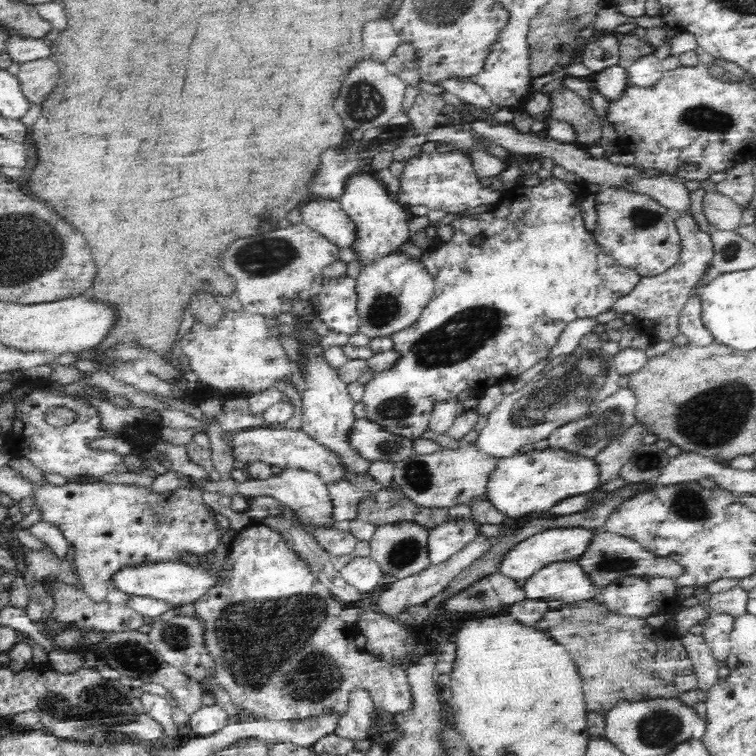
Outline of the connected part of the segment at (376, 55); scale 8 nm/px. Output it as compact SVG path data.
M370 20L364 24L362 30L364 48L370 50L372 60L386 62L395 49L401 44L400 37L395 28L392 28L390 20Z

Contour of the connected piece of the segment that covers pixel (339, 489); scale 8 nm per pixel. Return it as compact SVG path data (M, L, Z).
M358 474L353 479L327 485L333 502L333 517L336 521L356 519L358 504L381 491L383 486L373 476Z

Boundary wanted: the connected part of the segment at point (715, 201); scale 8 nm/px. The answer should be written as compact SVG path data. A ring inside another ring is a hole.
M706 191L701 209L715 230L734 231L734 228L740 224L742 207L719 191Z

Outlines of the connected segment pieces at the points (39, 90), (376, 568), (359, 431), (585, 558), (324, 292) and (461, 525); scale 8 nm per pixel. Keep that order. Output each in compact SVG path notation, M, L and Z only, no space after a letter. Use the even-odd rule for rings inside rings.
M51 59L21 63L17 79L24 96L34 105L42 104L57 85L59 66Z
M351 556L350 562L341 569L344 580L364 595L374 596L382 576L380 565L370 557Z
M360 418L356 420L348 435L351 448L364 459L401 462L413 452L413 440L386 432L380 424Z
M603 529L598 531L588 550L579 558L578 564L598 587L605 587L620 576L664 576L675 579L684 570L684 567L680 566L673 558L656 556L648 552L640 543L616 534L610 534Z
M348 275L324 278L320 291L313 297L318 316L330 331L353 335L358 332L357 280Z
M472 517L466 520L449 518L447 522L430 529L427 547L431 564L440 564L452 558L454 553L482 534L482 526Z

